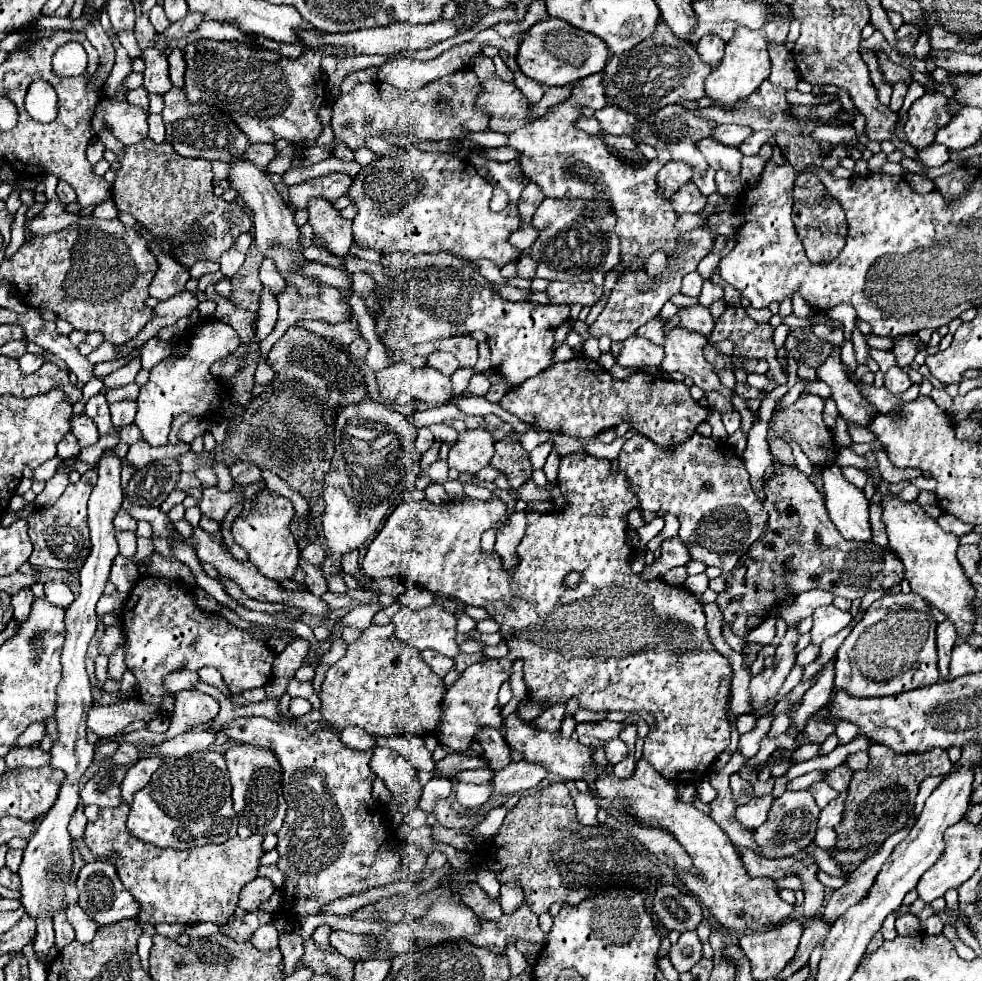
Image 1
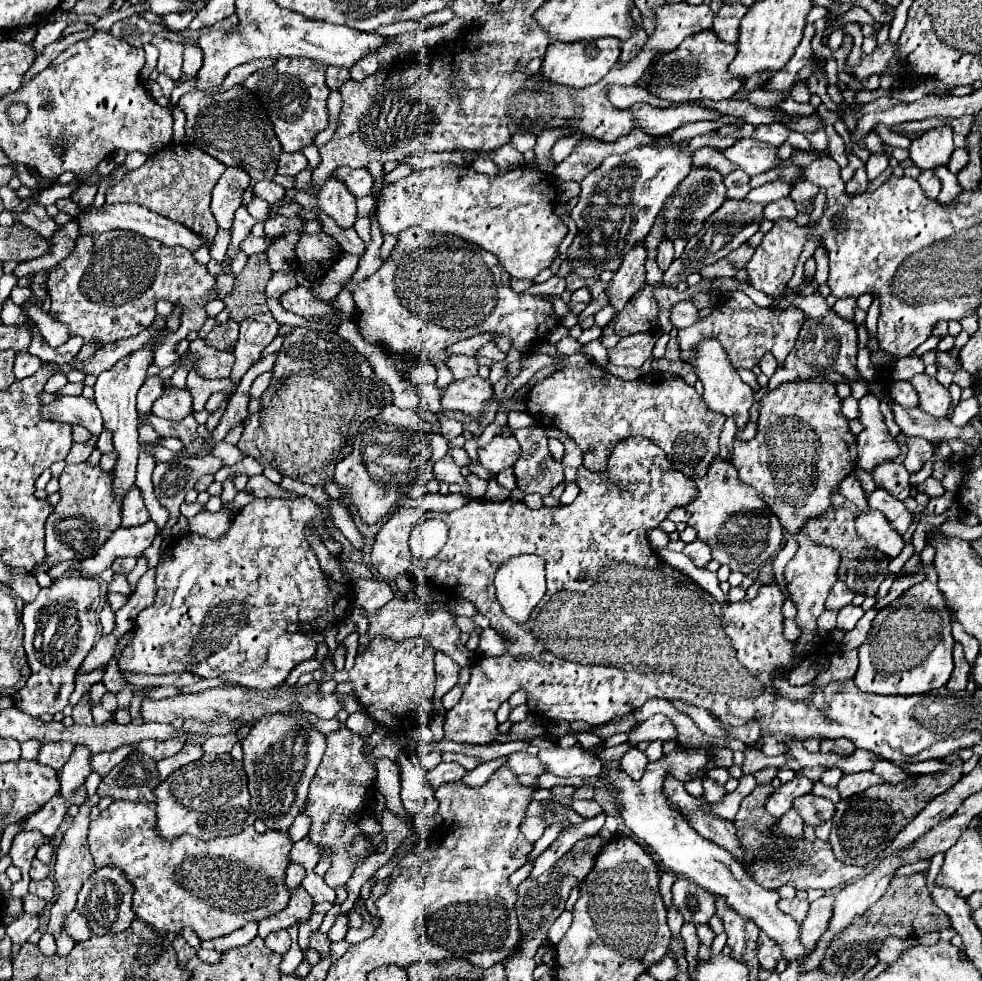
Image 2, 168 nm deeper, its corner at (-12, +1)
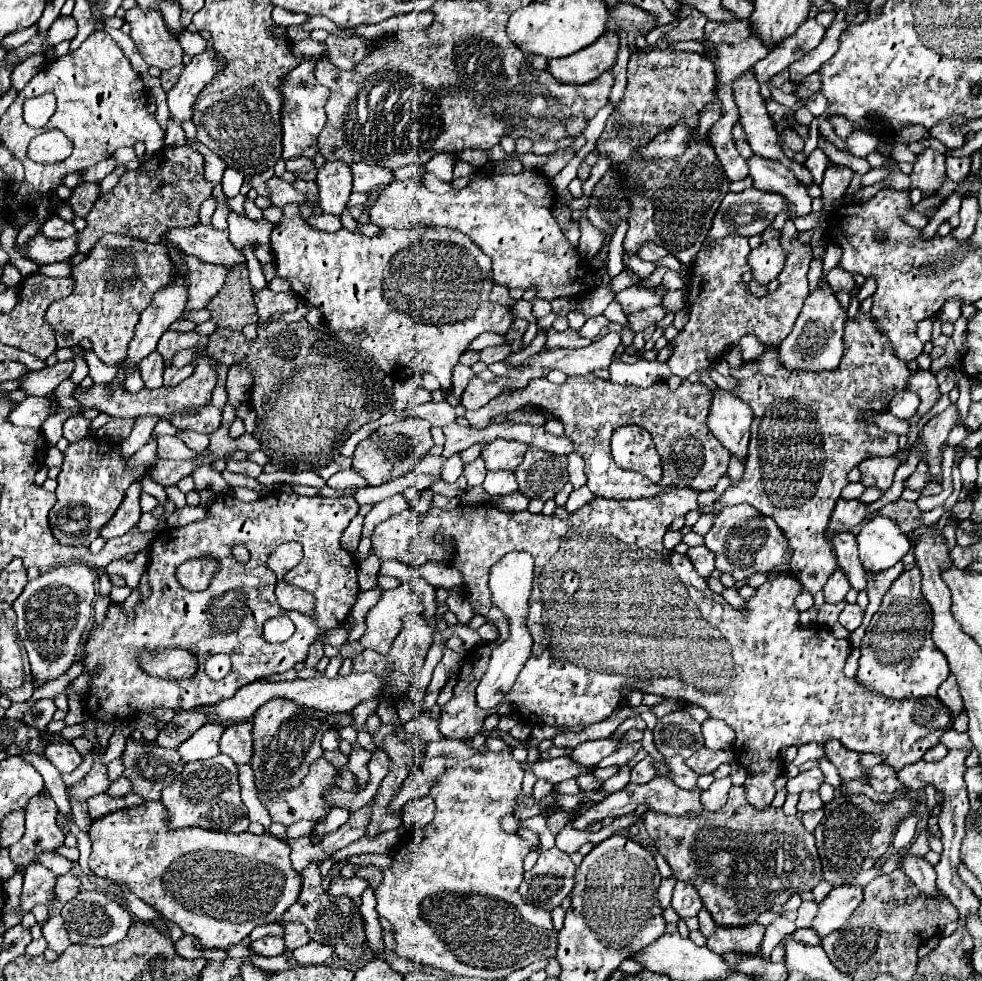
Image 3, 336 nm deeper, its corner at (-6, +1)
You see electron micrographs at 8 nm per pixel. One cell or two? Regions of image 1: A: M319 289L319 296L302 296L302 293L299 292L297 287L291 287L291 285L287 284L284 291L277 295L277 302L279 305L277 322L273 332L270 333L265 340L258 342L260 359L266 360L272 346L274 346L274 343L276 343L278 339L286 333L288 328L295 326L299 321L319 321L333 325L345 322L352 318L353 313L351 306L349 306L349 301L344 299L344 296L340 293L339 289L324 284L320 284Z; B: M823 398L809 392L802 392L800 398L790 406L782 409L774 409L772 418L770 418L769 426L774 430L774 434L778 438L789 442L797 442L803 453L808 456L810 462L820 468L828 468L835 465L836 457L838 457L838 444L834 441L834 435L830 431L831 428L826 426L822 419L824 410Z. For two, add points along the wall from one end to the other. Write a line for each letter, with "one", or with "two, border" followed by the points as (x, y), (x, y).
A: one
B: one

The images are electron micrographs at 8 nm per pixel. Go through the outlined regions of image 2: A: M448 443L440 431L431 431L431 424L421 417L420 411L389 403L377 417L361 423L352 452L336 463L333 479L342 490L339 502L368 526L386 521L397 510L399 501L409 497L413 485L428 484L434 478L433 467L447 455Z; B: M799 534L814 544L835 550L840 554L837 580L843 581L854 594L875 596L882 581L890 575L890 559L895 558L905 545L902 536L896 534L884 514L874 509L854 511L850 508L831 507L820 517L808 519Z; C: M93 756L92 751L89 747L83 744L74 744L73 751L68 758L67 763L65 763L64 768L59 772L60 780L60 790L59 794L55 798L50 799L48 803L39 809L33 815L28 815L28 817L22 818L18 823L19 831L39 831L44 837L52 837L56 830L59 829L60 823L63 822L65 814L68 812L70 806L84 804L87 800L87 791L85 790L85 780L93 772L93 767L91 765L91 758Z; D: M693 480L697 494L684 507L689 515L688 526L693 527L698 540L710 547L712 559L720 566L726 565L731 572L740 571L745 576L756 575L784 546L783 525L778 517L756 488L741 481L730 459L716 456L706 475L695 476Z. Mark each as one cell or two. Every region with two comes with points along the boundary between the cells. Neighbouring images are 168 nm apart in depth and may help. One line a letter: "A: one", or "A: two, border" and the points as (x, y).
A: one
B: two, border (856, 511), (854, 514), (856, 532), (871, 547), (878, 548), (891, 557)
C: two, border (83, 786), (72, 797), (67, 799), (59, 793)
D: one

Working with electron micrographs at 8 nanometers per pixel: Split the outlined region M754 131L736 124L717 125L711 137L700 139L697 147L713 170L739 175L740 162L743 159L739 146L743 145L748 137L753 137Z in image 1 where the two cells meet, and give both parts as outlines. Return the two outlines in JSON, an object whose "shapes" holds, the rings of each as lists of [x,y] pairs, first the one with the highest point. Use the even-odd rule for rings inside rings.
{"shapes":[[[[736,124],[717,125],[711,137],[727,146],[739,147],[748,137],[753,137],[754,131],[752,128]]],[[[713,137],[700,139],[697,147],[713,170],[739,175],[741,171],[740,162],[743,159],[743,153],[740,152],[739,147],[727,146],[713,139]]]]}

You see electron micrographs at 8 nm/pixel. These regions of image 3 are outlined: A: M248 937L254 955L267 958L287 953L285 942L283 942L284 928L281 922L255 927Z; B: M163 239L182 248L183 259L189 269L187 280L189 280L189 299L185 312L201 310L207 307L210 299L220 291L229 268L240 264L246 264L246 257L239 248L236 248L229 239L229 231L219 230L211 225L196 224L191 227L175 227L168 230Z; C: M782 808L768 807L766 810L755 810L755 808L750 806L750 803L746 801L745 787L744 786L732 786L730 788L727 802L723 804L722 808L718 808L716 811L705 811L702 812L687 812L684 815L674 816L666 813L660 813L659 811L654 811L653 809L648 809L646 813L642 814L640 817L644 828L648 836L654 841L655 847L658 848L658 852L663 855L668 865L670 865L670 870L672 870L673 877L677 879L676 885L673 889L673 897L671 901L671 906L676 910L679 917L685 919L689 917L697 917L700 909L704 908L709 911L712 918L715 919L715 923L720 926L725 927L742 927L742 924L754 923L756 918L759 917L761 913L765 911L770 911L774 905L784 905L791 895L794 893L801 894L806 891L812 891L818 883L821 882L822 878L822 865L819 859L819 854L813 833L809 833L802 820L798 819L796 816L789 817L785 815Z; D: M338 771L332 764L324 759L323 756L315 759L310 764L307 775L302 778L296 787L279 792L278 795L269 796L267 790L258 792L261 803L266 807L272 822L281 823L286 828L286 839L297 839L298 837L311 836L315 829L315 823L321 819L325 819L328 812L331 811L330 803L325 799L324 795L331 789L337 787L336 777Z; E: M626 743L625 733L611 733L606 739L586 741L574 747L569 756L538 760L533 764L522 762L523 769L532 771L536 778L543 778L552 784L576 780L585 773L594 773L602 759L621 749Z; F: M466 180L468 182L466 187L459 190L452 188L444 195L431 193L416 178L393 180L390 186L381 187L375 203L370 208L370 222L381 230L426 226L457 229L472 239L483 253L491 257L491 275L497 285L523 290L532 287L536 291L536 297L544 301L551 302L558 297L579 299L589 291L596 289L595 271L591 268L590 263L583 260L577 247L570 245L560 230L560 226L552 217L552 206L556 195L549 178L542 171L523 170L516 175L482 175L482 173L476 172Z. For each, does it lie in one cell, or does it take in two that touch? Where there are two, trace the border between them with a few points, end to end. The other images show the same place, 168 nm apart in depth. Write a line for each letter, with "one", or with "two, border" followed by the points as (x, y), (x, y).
A: two, border (282, 938), (275, 934), (267, 934), (250, 943)
B: two, border (185, 256), (197, 256), (206, 262), (228, 268)
C: two, border (677, 880), (689, 882), (695, 888), (703, 905)
D: two, border (314, 823), (308, 818), (302, 818), (287, 827)
E: two, border (568, 756), (582, 766), (593, 768)
F: one

